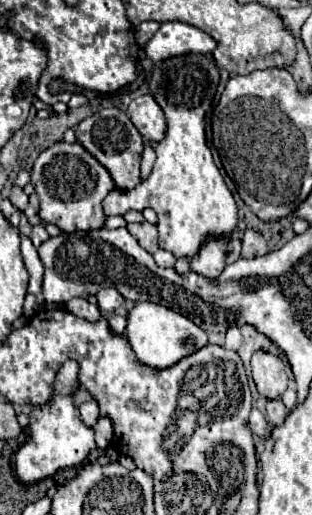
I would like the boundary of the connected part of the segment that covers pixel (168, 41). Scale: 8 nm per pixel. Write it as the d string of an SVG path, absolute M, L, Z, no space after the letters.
M173 21L159 27L153 39L145 45L145 53L151 61L163 61L183 53L213 53L215 47L217 41L209 33L193 25Z

